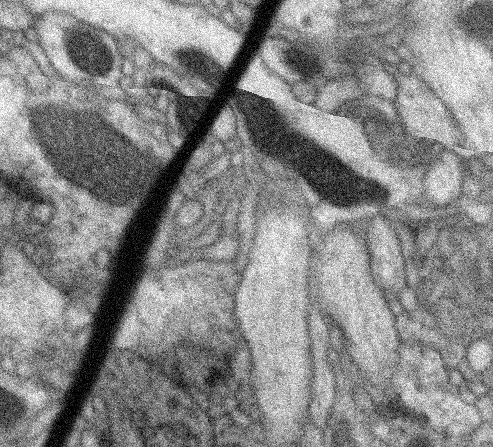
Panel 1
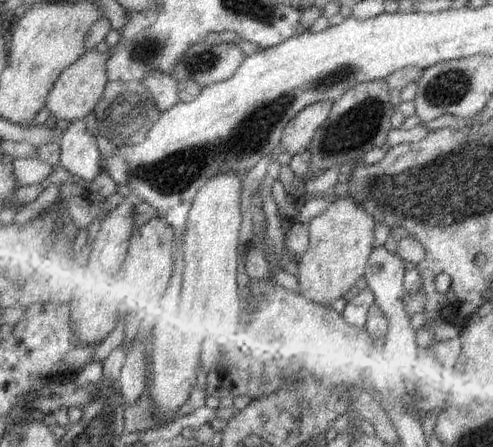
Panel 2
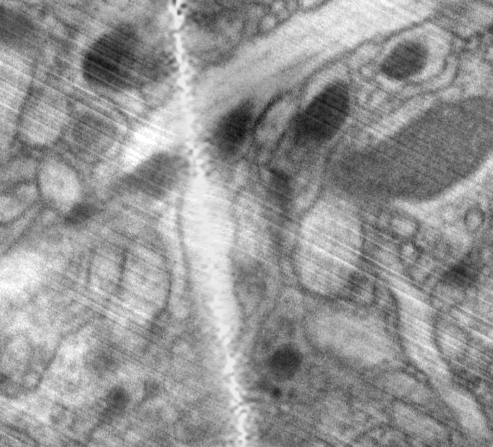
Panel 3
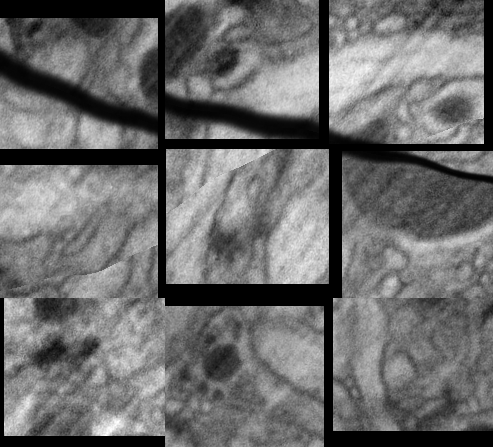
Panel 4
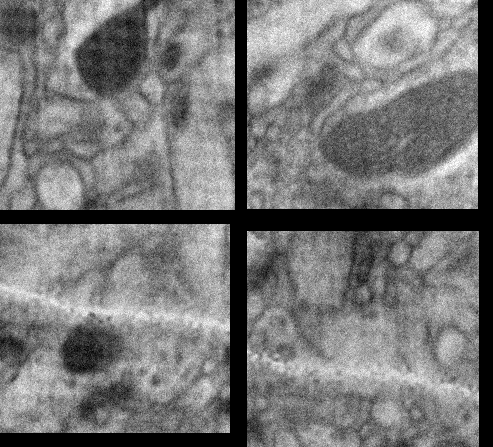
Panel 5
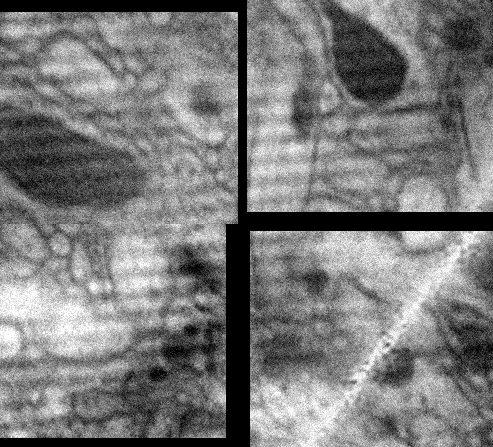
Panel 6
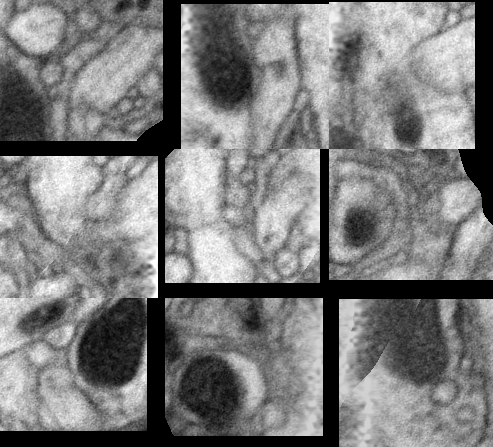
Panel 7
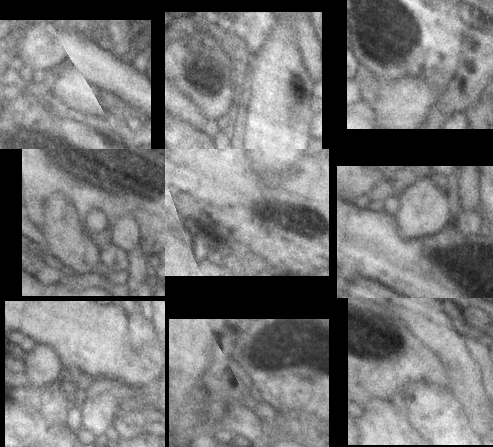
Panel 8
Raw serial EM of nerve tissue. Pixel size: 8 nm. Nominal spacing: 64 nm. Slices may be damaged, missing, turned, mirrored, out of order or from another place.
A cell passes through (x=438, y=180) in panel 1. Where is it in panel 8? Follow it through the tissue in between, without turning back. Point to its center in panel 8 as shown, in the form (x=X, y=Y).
(x=421, y=211)

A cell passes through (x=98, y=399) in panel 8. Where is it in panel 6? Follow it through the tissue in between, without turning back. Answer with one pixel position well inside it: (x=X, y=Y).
(x=56, y=401)

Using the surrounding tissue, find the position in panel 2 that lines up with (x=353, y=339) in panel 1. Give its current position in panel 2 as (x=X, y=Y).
(x=113, y=311)

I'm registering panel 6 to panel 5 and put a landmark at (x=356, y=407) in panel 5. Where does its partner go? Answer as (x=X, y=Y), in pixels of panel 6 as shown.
(x=86, y=400)

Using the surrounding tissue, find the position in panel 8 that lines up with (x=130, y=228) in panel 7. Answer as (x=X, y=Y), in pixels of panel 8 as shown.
(x=192, y=363)

